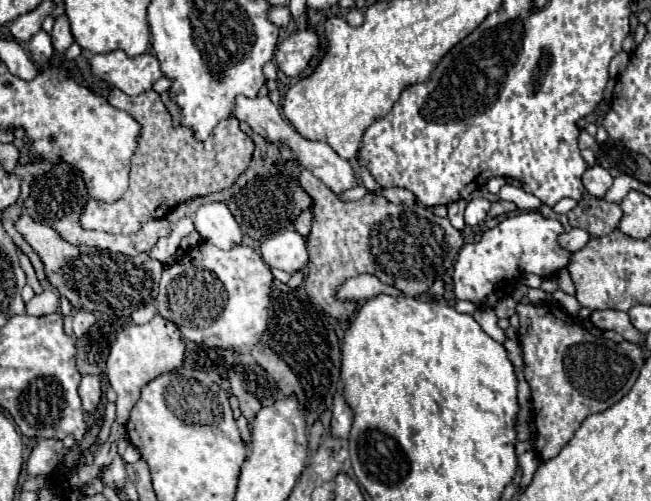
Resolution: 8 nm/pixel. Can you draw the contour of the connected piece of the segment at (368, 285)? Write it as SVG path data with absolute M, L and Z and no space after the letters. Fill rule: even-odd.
M360 274L356 278L350 278L348 282L344 282L340 288L338 288L338 298L344 298L344 300L358 300L358 302L364 302L368 298L374 298L374 296L380 296L380 294L388 294L388 296L398 296L400 292L394 288L394 286L386 286L382 284L376 276L372 274Z

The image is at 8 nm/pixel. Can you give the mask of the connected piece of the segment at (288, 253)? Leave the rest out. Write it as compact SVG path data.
M284 230L260 246L262 260L270 268L280 268L284 272L298 272L308 266L308 246L302 234L294 230Z

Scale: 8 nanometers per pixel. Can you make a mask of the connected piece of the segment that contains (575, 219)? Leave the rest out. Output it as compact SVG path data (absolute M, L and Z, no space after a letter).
M594 196L582 198L578 206L568 212L570 226L588 230L590 236L610 234L620 224L620 218L622 218L622 210L618 204Z

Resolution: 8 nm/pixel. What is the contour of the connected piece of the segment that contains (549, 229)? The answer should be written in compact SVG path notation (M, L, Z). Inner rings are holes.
M526 212L504 218L498 226L486 230L480 242L464 244L454 264L454 294L458 300L468 300L478 308L494 308L498 300L512 294L514 282L522 274L552 278L568 266L570 252L558 242L564 232L558 220L544 218L540 212Z

